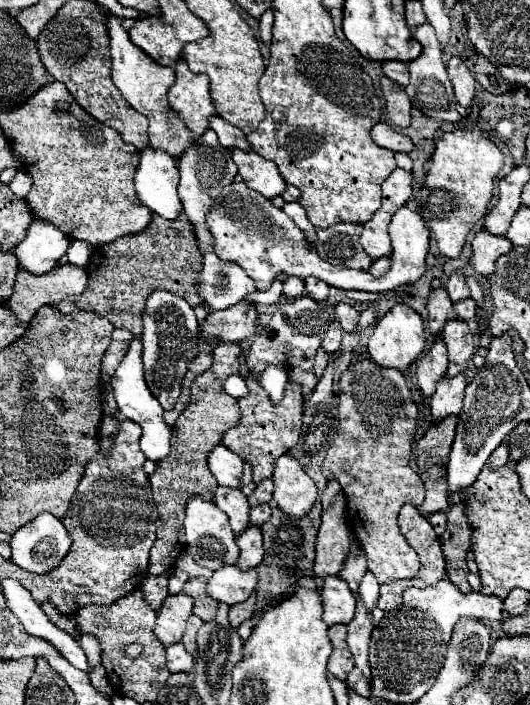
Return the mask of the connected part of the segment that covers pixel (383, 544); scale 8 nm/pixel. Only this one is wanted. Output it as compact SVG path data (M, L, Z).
M358 362L350 366L346 372L342 372L338 382L338 398L340 398L340 432L334 438L332 446L328 448L328 454L322 462L322 474L326 480L338 480L346 502L348 502L348 526L360 546L366 552L368 558L368 570L376 576L380 584L400 580L400 578L412 578L418 568L420 560L414 552L414 548L400 536L398 530L398 512L402 504L414 504L420 506L424 502L424 486L416 472L410 468L410 456L412 456L412 444L414 444L414 432L416 432L416 418L418 408L412 402L410 390L406 386L406 380L400 370L392 368L380 368L374 362Z

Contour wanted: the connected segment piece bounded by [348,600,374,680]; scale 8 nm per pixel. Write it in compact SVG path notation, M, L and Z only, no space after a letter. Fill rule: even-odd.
M358 600L356 614L352 622L348 624L348 646L354 656L356 666L362 670L362 674L370 680L370 664L368 664L368 644L370 644L370 632L372 632L372 614L366 610L366 606Z

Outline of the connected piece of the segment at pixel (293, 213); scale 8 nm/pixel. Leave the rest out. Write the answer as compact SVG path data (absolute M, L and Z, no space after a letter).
M290 202L290 204L286 204L282 210L296 222L298 228L304 230L304 234L308 236L308 242L314 244L314 240L316 240L316 228L308 222L308 216L306 216L304 208L302 208L298 202Z

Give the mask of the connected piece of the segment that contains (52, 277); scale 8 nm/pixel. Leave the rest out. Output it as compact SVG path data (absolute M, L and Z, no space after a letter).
M72 264L58 266L48 276L28 276L28 272L18 272L12 298L8 300L8 308L14 312L14 316L18 318L20 324L28 324L32 320L32 316L38 312L38 308L42 308L44 304L54 306L56 302L60 302L68 296L82 294L86 290L86 280L88 280L86 272L82 268L72 266Z

